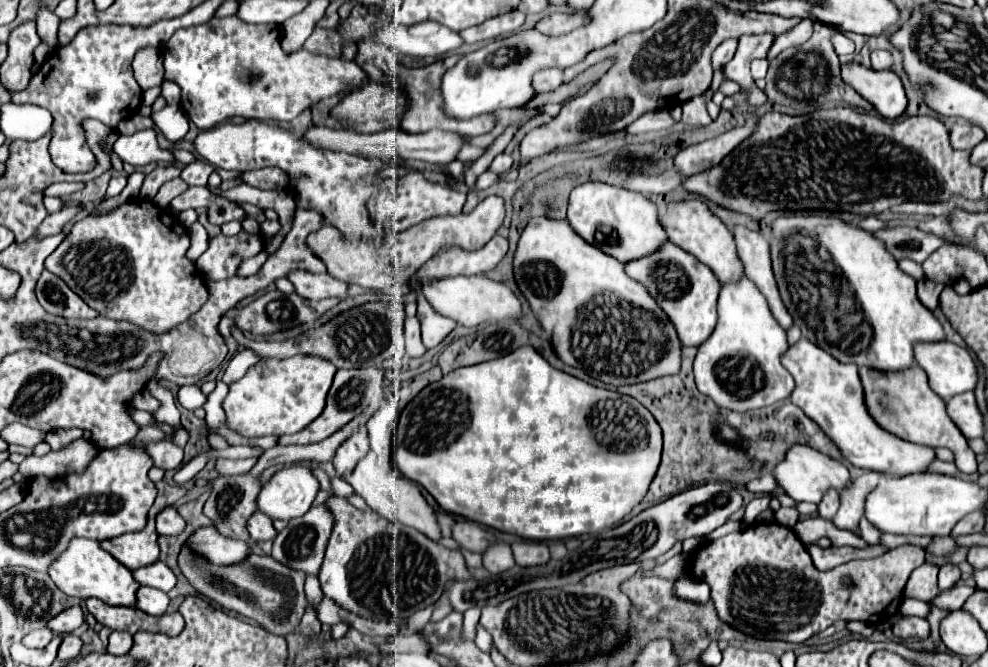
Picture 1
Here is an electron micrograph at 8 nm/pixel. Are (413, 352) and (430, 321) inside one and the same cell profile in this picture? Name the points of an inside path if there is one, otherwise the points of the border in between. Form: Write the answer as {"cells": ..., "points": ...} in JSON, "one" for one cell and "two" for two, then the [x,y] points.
{"cells":"two","points":[[417,317],[420,321],[422,342],[429,351]]}

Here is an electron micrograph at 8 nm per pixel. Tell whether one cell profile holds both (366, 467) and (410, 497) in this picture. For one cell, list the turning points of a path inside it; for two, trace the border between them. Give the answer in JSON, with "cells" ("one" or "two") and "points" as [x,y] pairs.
{"cells":"one","points":[[388,484]]}

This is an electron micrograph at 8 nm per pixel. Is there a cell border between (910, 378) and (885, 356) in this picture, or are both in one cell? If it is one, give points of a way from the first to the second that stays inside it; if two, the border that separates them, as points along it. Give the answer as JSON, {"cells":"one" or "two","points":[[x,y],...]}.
{"cells":"two","points":[[859,367],[869,366],[870,368],[887,372],[906,370],[906,368],[911,368],[917,363]]}

